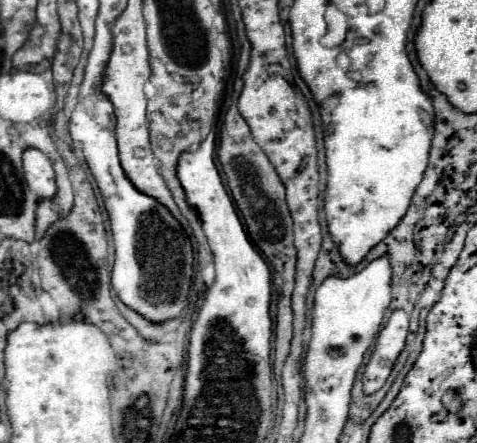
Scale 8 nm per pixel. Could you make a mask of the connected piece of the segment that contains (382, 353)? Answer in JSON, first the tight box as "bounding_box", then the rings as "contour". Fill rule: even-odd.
{"bounding_box":[362,309,408,395],"contour":[[[396,309],[390,315],[384,329],[380,331],[374,353],[372,353],[370,361],[366,363],[366,369],[362,375],[364,395],[376,393],[384,385],[384,381],[388,379],[388,375],[392,371],[396,357],[404,349],[406,335],[408,335],[408,315],[406,315],[406,311]]]}

